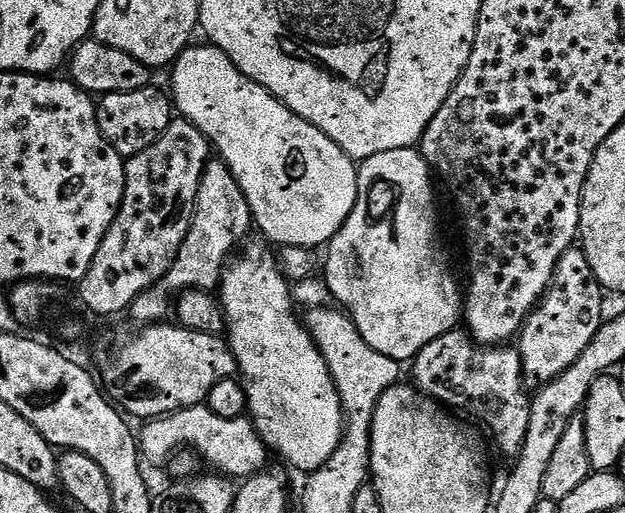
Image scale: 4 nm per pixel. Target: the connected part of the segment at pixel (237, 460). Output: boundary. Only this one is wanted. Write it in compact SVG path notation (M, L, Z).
M206 404L179 409L164 417L148 420L139 433L140 452L142 456L153 461L168 460L182 449L194 449L194 452L207 464L211 463L220 474L231 479L244 481L248 477L264 472L267 468L269 450L260 439L256 427L250 418L242 416L236 420L223 419L213 415Z

